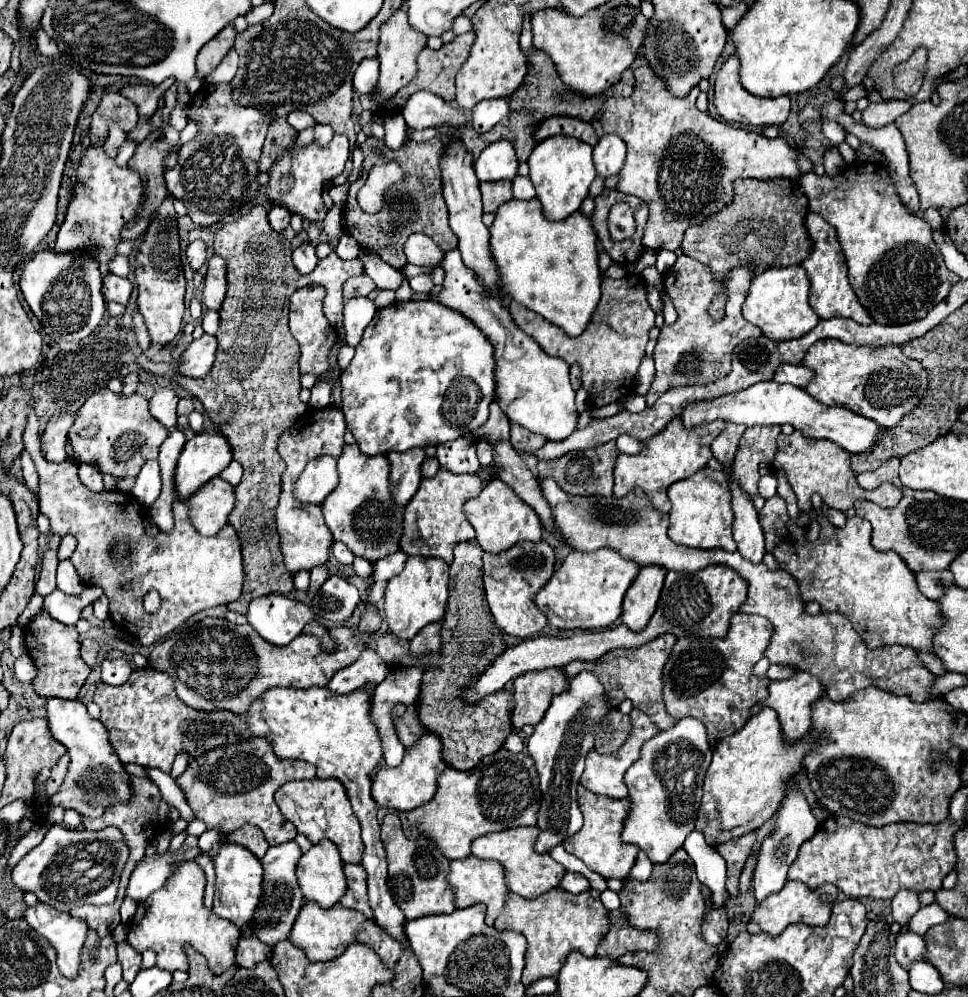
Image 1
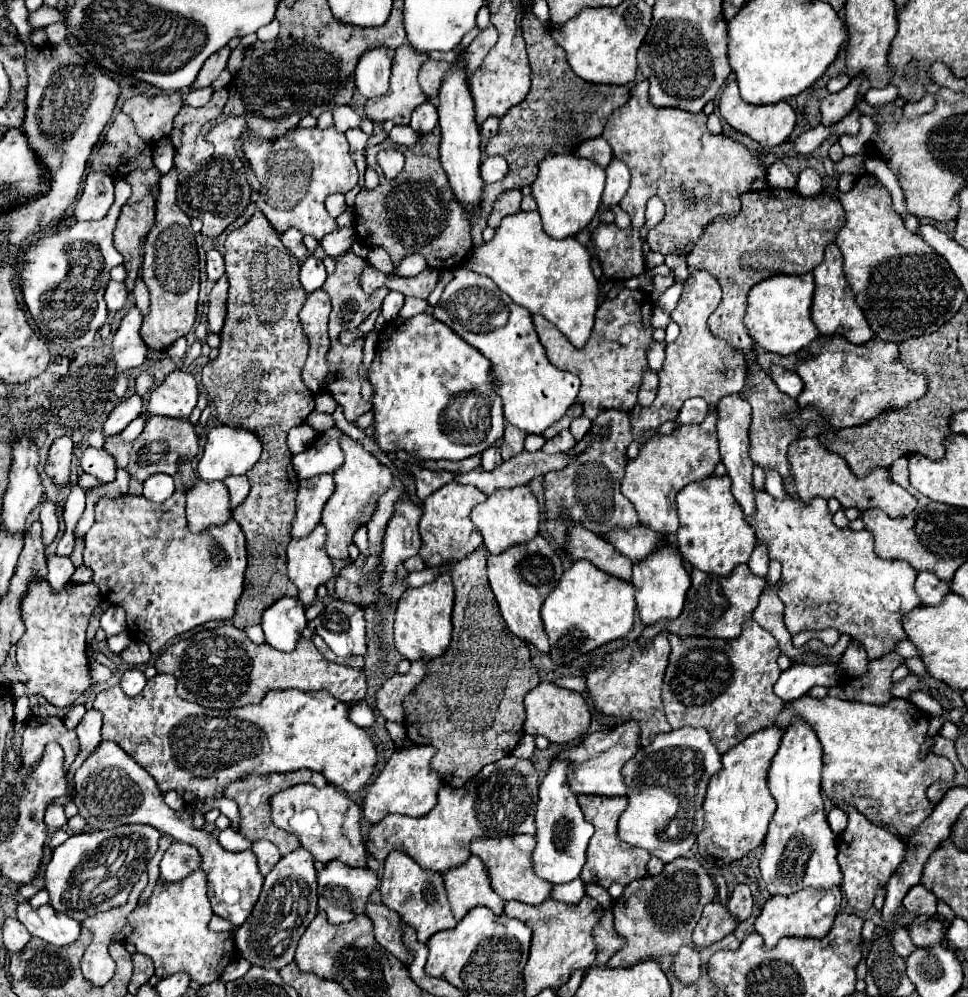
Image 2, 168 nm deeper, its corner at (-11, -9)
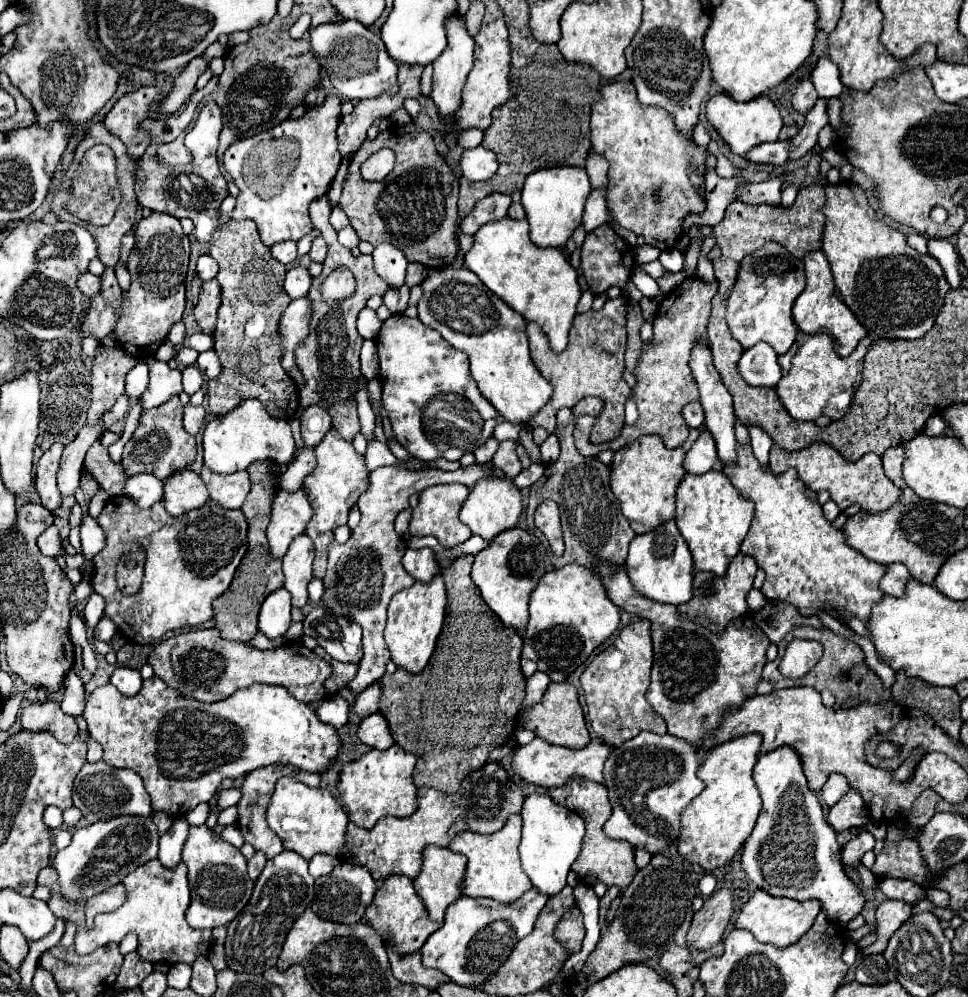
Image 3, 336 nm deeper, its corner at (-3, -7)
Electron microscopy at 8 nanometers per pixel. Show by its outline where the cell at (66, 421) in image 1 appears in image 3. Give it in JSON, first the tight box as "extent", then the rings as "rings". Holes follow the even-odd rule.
{"extent":[35,442,63,510],"rings":[[[55,442],[41,456],[41,460],[37,464],[37,472],[35,472],[35,488],[37,488],[37,494],[41,498],[41,504],[47,510],[55,510],[63,502],[63,496],[61,496],[59,486],[57,486],[57,472],[59,472],[59,464],[61,464],[61,452],[63,452],[63,444]]]}

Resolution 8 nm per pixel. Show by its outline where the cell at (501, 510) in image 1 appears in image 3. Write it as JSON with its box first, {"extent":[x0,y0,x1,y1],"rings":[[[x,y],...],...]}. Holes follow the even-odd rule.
{"extent":[459,478,523,542],"rings":[[[485,478],[475,488],[471,488],[471,494],[459,512],[459,518],[469,526],[473,534],[491,542],[501,532],[515,528],[519,524],[521,512],[523,512],[521,490],[513,484],[511,478]]]}

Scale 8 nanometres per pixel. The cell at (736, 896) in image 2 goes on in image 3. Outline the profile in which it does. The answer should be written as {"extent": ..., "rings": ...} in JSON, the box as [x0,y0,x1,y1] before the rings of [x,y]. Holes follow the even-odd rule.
{"extent":[687,890,733,950],"rings":[[[715,890],[703,904],[703,908],[693,916],[687,942],[691,948],[707,950],[717,944],[733,914],[733,890]]]}

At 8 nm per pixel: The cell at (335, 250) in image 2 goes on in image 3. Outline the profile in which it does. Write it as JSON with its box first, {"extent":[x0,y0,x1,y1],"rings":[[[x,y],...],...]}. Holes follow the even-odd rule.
{"extent":[309,236,327,262],"rings":[[[319,236],[319,238],[313,240],[313,246],[311,246],[309,256],[311,256],[315,262],[323,262],[323,260],[325,260],[325,254],[327,254],[327,244],[325,244],[325,240]]]}

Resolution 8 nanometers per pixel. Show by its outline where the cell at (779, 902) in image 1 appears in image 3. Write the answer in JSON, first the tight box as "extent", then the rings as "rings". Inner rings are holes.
{"extent":[735,890,821,946],"rings":[[[757,890],[749,898],[749,902],[741,908],[741,912],[735,920],[735,928],[749,930],[759,942],[767,942],[767,944],[775,944],[775,946],[789,946],[789,944],[797,942],[813,926],[813,920],[819,912],[821,912],[821,904],[817,900],[797,902],[791,898],[773,898],[773,896],[765,894],[765,890]]]}

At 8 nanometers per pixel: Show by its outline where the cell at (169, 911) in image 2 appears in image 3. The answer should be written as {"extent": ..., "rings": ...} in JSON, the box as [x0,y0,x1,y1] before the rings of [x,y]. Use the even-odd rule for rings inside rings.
{"extent":[37,860,213,964],"rings":[[[151,860],[149,864],[143,864],[141,868],[125,876],[123,884],[129,892],[127,902],[109,914],[99,914],[97,926],[93,930],[85,928],[85,916],[83,916],[81,904],[67,904],[67,900],[61,900],[59,888],[57,888],[57,872],[53,866],[47,866],[39,872],[37,884],[43,884],[53,890],[47,904],[55,912],[55,916],[77,924],[77,938],[75,938],[77,954],[89,954],[109,942],[121,942],[129,932],[135,932],[139,936],[137,952],[141,954],[143,960],[151,964],[157,964],[157,962],[193,964],[197,956],[201,954],[207,956],[209,948],[213,946],[211,930],[195,930],[185,920],[185,912],[191,904],[191,890],[187,880],[187,868],[183,862],[175,870],[167,870],[161,866],[159,860]]]}

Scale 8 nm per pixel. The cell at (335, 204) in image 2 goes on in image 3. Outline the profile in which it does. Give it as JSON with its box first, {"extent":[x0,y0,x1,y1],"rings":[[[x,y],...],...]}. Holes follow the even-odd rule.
{"extent":[297,196,389,440],"rings":[[[327,196],[317,198],[309,206],[309,214],[311,214],[313,226],[325,238],[329,252],[327,252],[327,258],[323,262],[321,276],[313,278],[313,284],[311,284],[311,290],[309,290],[309,300],[313,304],[311,326],[315,328],[315,332],[311,332],[307,336],[307,340],[297,348],[297,366],[299,366],[301,374],[305,376],[305,384],[299,390],[299,404],[301,406],[311,406],[311,404],[325,406],[329,410],[331,418],[333,418],[333,428],[345,440],[353,440],[353,436],[359,432],[359,416],[357,416],[357,406],[355,406],[355,382],[361,376],[361,372],[359,372],[359,350],[361,350],[361,342],[363,342],[355,324],[357,324],[357,316],[365,308],[367,300],[375,294],[383,296],[389,286],[385,284],[385,280],[381,280],[377,276],[377,272],[373,268],[373,256],[363,256],[363,254],[353,256],[345,246],[341,246],[337,242],[337,232],[329,224],[331,202],[329,202]],[[339,266],[345,266],[353,272],[357,286],[355,286],[355,292],[353,292],[351,298],[327,302],[321,296],[321,284]]]}

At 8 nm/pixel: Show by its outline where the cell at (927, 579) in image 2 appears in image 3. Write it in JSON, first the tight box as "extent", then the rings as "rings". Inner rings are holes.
{"extent":[881,564,913,596],"rings":[[[891,564],[887,574],[881,578],[881,590],[889,596],[903,596],[905,586],[911,578],[913,576],[905,564]]]}

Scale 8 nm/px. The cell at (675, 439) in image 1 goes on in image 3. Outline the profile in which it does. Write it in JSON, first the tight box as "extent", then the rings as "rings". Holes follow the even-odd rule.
{"extent":[611,428,701,534],"rings":[[[701,428],[689,430],[685,444],[675,450],[669,450],[659,436],[641,436],[641,440],[635,440],[633,444],[627,444],[615,452],[611,462],[611,490],[621,502],[621,512],[627,520],[631,520],[631,528],[637,534],[651,532],[675,518],[675,490],[687,474],[683,468],[683,458],[699,434]]]}

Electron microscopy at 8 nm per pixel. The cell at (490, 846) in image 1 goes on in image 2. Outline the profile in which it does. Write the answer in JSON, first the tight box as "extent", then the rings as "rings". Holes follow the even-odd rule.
{"extent":[471,834,551,904],"rings":[[[517,834],[517,836],[503,836],[503,838],[477,838],[471,842],[471,854],[479,856],[487,868],[489,880],[493,890],[499,894],[501,900],[519,900],[523,904],[541,904],[549,898],[551,884],[537,878],[531,868],[531,852],[535,848],[535,838],[529,834]]]}

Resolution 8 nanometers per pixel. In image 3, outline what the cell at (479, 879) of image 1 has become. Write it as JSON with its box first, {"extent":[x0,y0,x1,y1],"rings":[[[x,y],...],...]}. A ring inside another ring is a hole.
{"extent":[415,846,467,922],"rings":[[[429,846],[423,852],[423,870],[415,878],[415,888],[433,920],[443,922],[447,906],[463,896],[461,884],[465,878],[467,860],[449,848]]]}

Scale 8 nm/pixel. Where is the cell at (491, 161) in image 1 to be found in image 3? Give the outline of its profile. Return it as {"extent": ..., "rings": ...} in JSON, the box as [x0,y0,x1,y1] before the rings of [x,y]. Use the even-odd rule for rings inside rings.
{"extent":[461,146,497,182],"rings":[[[483,146],[465,150],[461,156],[461,172],[471,182],[485,182],[497,172],[497,158]]]}

